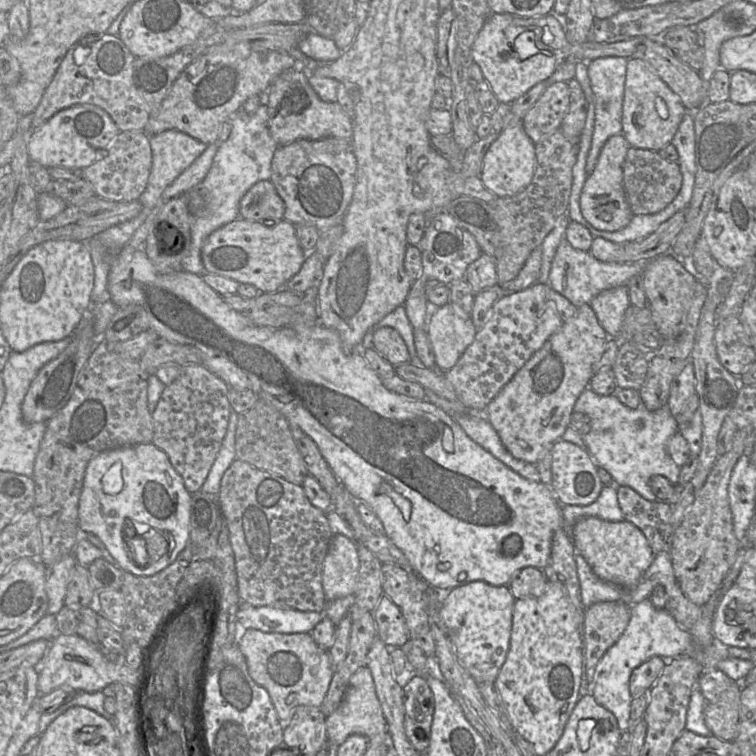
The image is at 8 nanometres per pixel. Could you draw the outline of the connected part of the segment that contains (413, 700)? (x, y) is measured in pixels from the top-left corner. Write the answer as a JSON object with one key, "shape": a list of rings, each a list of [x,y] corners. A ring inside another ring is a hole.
{"shape":[[[415,675],[403,687],[403,703],[406,736],[419,753],[426,754],[435,701],[425,676]]]}

